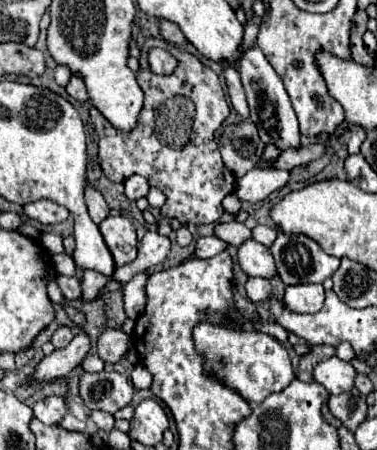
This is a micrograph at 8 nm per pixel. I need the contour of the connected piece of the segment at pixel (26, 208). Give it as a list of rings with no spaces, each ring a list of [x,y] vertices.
[[[39,199],[39,201],[33,201],[33,203],[23,205],[23,213],[25,213],[29,219],[39,221],[39,223],[45,223],[45,225],[65,221],[67,215],[69,215],[67,209],[63,209],[61,205],[49,201],[49,199]]]

